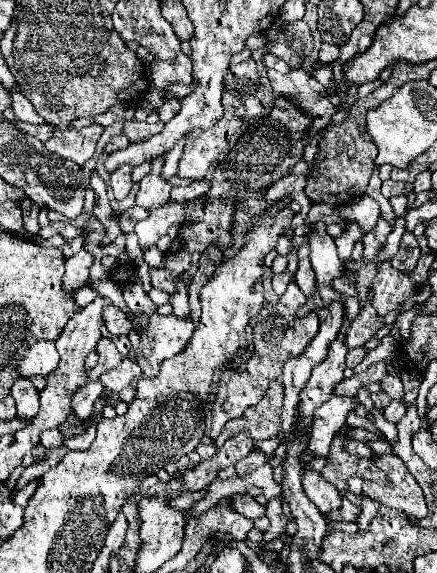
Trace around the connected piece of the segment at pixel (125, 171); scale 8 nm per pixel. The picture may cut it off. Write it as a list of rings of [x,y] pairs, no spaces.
[[[119,165],[119,169],[115,169],[111,173],[111,189],[115,193],[115,199],[121,201],[127,197],[127,193],[131,191],[133,187],[133,181],[131,181],[131,165]]]

